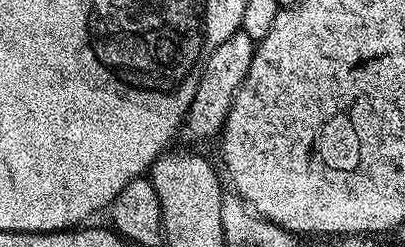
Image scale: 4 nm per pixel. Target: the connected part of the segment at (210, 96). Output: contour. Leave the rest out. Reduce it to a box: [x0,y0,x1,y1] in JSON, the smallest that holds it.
[183,30,257,140]

